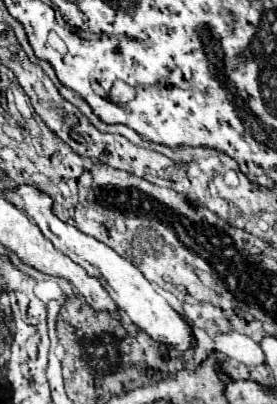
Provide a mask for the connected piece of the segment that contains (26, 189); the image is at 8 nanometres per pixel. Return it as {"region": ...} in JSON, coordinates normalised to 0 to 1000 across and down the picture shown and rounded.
{"region":[[[72,460],[58,465],[58,485],[72,490],[72,505],[87,515],[87,525],[137,554],[137,564],[152,569],[152,579],[188,594],[188,604],[231,624],[245,639],[260,639],[274,653],[289,653],[296,663],[310,663],[310,673],[325,683],[347,683],[368,708],[390,718],[390,728],[412,738],[412,748],[433,757],[433,767],[448,767],[462,777],[462,787],[513,812],[549,842],[599,851],[614,866],[643,866],[643,871],[671,871],[679,861],[693,861],[693,807],[664,792],[664,782],[614,752],[599,748],[592,728],[578,718],[563,718],[527,688],[520,678],[448,634],[419,629],[397,609],[354,599],[332,584],[296,579],[289,569],[274,569],[267,559],[209,545],[188,525],[188,490],[166,480],[144,480],[123,460]]]}

